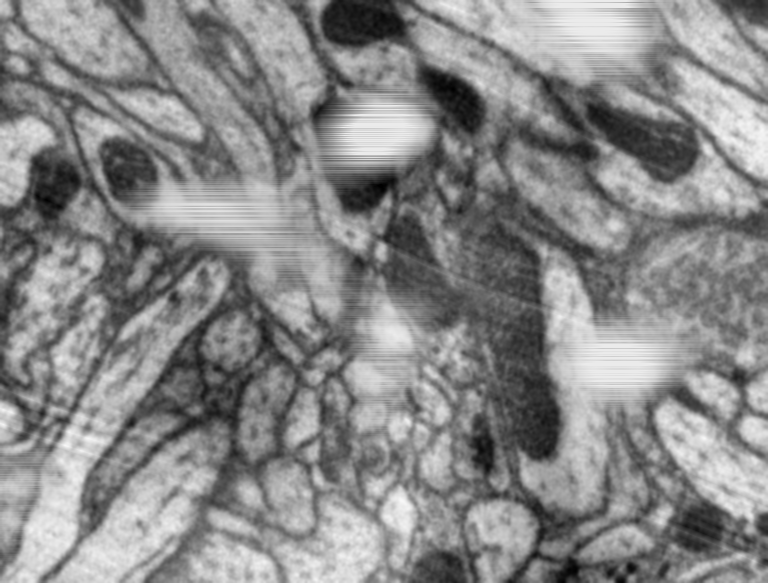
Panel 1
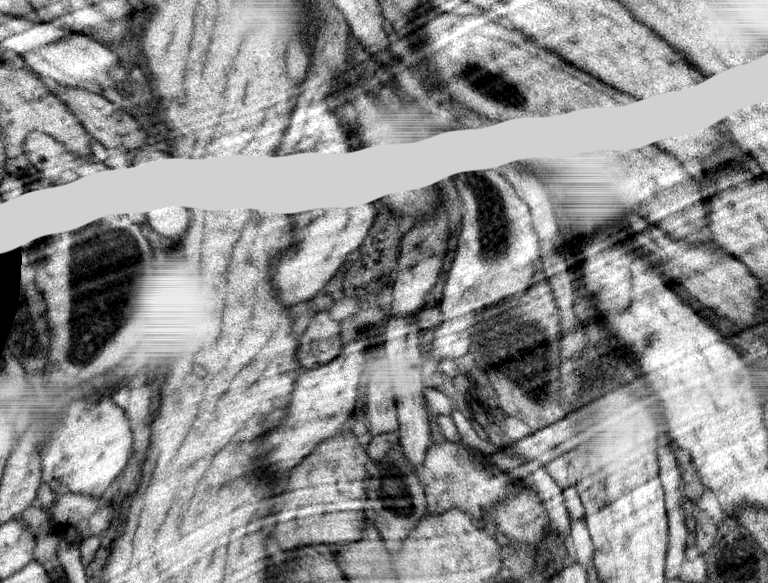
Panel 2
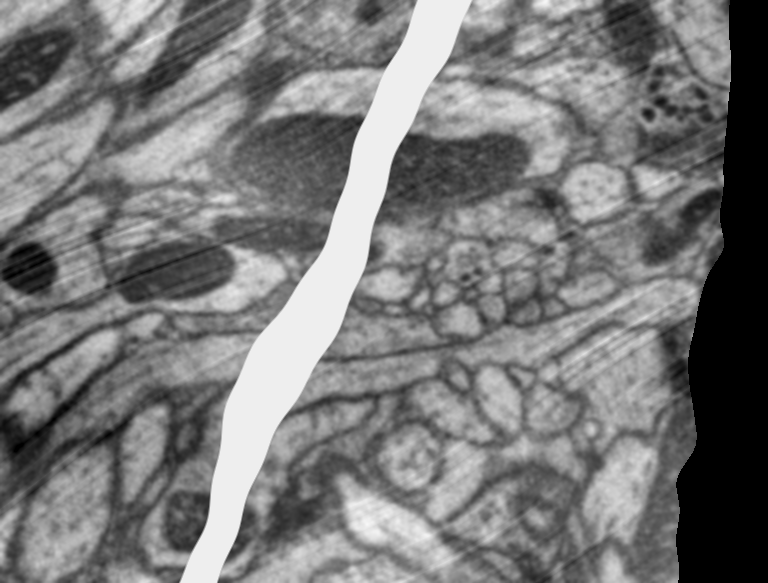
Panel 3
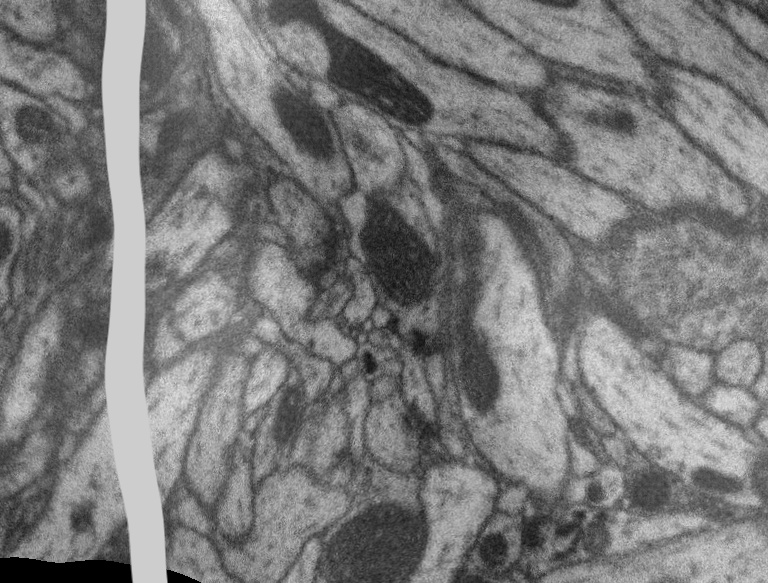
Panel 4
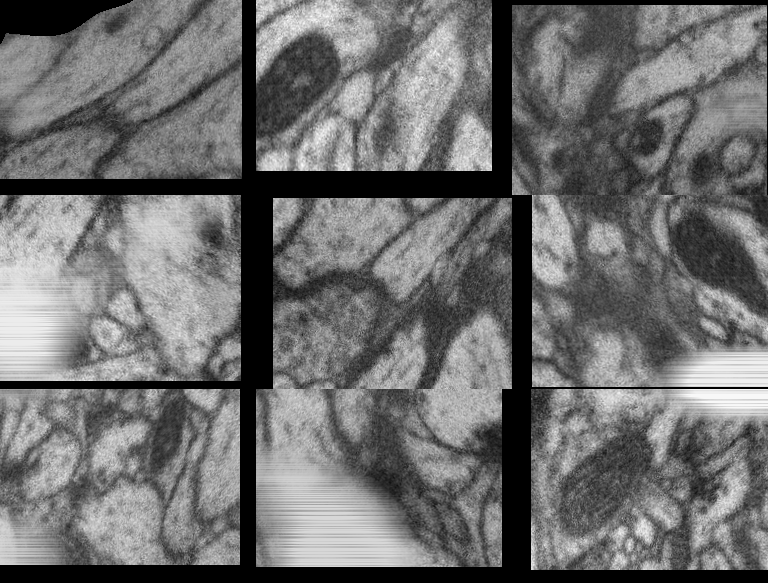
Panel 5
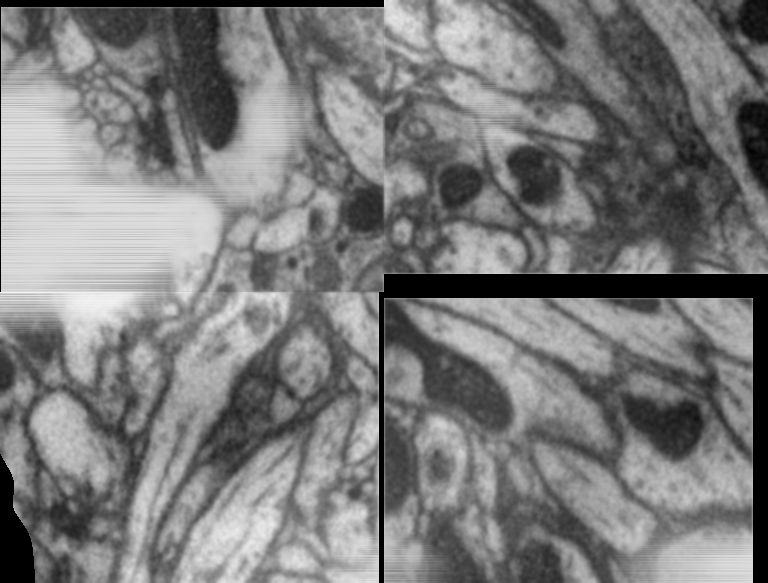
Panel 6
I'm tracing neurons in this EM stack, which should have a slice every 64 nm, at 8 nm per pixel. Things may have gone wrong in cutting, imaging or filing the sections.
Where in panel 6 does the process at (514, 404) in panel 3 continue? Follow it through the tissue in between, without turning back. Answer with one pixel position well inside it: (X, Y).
(370, 426)

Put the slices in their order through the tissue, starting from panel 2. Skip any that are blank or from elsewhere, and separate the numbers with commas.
2, 5, 4, 6, 1, 3

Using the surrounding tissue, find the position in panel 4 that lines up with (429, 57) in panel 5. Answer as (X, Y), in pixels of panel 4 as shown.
(255, 60)

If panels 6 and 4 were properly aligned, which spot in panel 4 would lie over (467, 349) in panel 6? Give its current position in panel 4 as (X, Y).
(374, 51)

